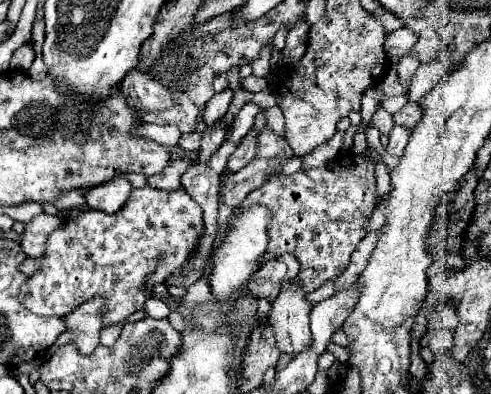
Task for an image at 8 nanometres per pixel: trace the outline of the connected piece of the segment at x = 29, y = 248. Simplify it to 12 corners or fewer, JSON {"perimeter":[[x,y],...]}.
{"perimeter":[[48,214],[24,226],[26,256],[44,256],[48,236],[62,220]]}

